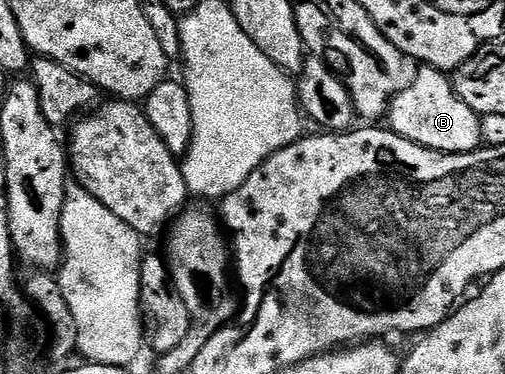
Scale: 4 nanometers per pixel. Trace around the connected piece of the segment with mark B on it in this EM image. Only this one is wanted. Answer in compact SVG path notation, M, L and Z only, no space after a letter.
M418 68L411 80L389 103L388 128L400 137L440 153L471 153L481 145L481 117L455 95L442 70Z

